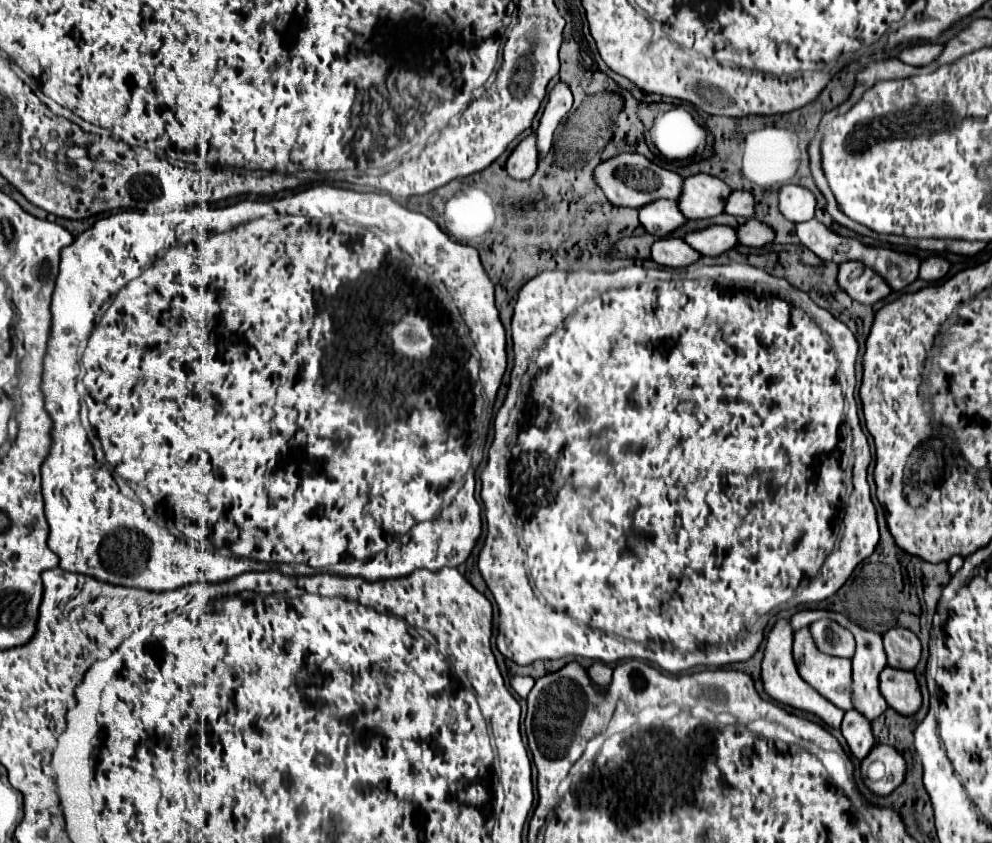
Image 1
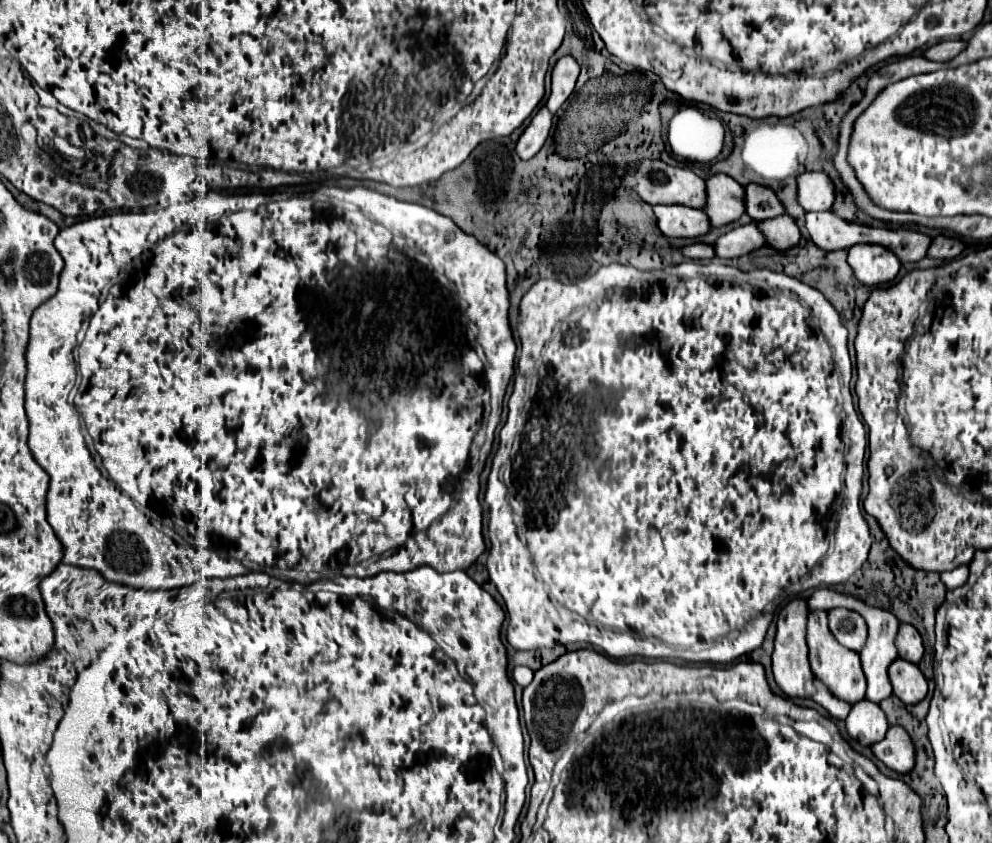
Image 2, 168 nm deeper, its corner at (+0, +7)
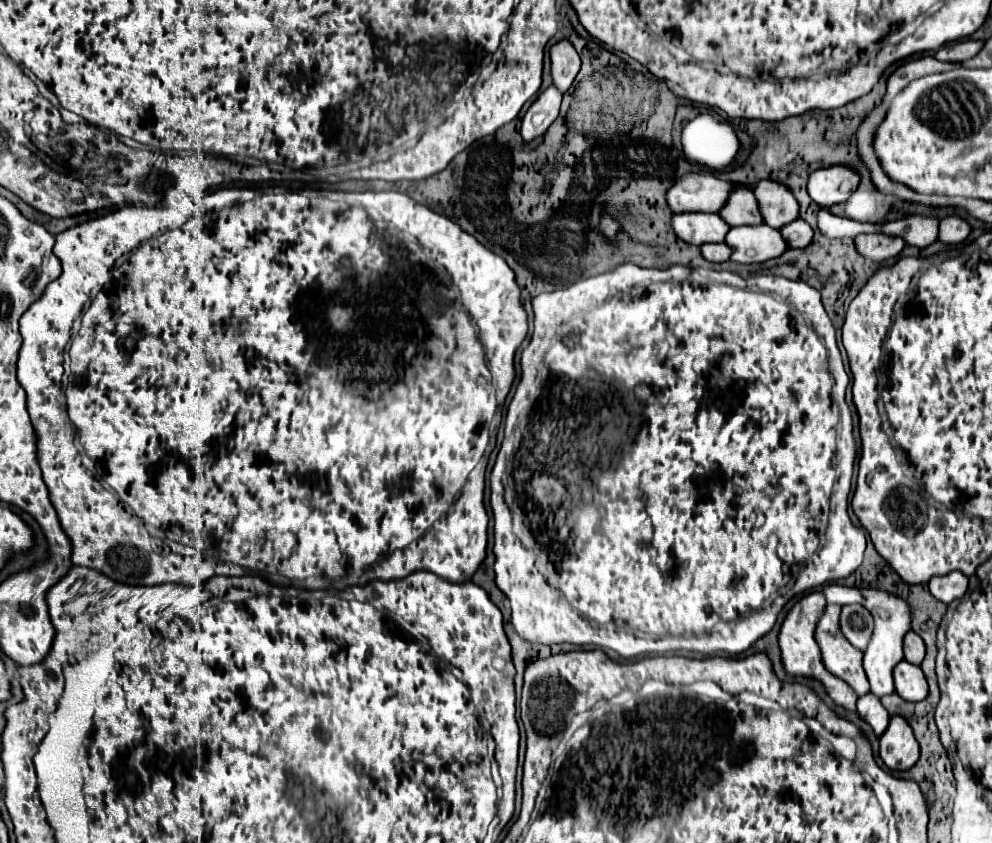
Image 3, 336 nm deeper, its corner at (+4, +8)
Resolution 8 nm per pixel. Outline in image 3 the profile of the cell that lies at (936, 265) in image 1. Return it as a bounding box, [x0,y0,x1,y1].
[939,216,971,244]

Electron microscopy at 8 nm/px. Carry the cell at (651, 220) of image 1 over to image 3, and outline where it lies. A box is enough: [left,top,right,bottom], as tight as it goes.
[673,214,729,246]

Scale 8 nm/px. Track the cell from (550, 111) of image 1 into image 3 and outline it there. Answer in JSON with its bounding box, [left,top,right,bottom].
[549,40,581,92]

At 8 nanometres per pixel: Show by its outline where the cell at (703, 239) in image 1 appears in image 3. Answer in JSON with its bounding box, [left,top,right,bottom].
[725,224,789,264]

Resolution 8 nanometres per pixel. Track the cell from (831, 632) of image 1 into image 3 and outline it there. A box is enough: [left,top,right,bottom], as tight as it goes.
[841,604,873,650]

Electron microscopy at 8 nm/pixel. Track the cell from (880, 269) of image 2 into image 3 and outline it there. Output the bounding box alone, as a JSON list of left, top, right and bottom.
[855,234,905,262]

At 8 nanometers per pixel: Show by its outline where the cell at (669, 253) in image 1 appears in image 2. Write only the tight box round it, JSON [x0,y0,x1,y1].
[681,241,715,259]

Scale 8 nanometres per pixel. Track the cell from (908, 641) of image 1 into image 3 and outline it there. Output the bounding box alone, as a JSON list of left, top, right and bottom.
[905,632,925,664]

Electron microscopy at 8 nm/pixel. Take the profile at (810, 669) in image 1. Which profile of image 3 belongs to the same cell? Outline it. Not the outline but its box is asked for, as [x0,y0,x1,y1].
[815,604,869,696]

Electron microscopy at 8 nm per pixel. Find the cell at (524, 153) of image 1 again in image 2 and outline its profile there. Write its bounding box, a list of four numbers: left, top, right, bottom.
[517,107,551,161]

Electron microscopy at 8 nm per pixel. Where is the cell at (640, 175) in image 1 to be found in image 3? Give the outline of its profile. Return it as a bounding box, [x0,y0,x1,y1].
[667,172,737,214]

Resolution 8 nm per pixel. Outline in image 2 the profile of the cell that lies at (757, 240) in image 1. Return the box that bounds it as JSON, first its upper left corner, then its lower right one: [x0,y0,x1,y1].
[757,215,801,251]

